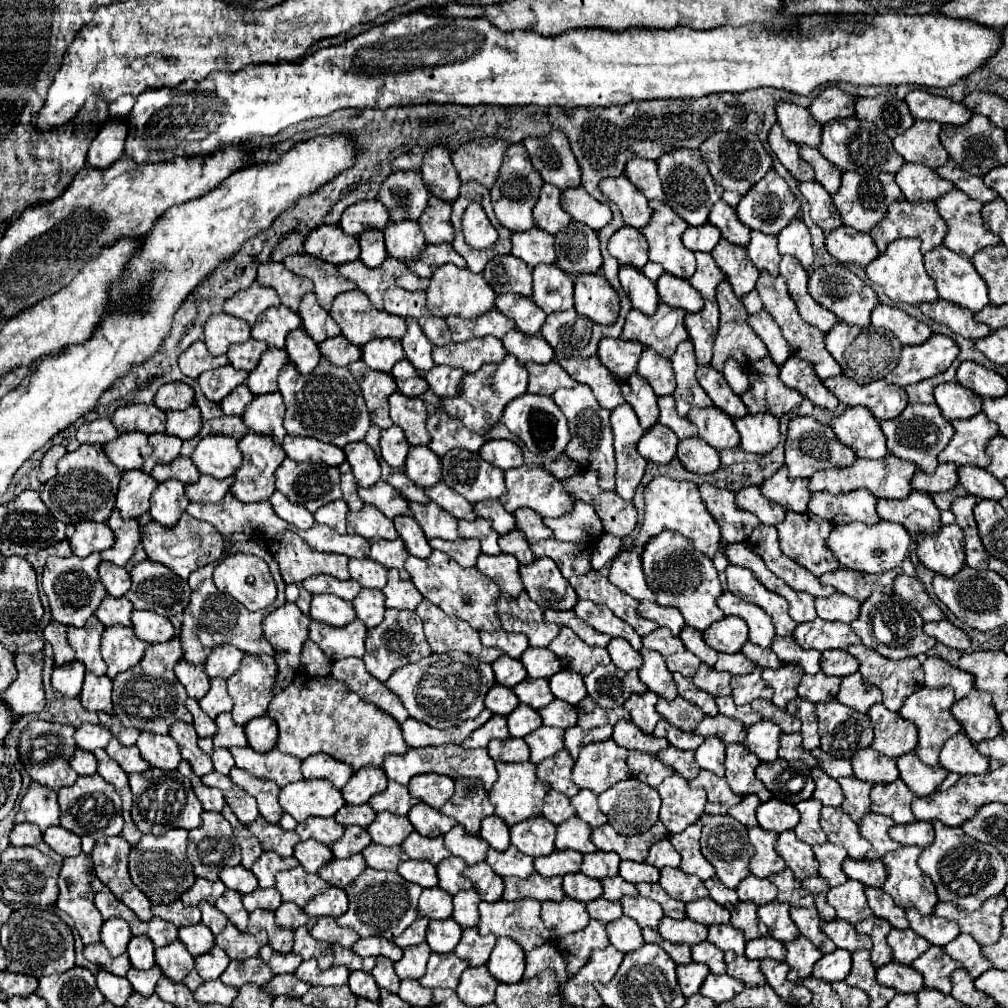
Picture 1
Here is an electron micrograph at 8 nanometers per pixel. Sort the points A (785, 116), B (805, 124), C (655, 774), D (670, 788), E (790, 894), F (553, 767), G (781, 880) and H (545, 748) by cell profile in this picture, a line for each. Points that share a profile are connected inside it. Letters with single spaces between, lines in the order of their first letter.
A B
C
D
E G
F
H

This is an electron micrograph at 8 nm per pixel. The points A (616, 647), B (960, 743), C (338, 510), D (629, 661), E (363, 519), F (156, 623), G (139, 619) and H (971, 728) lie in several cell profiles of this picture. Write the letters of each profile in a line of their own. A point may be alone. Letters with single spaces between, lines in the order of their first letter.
A D
B
C
E
F G
H

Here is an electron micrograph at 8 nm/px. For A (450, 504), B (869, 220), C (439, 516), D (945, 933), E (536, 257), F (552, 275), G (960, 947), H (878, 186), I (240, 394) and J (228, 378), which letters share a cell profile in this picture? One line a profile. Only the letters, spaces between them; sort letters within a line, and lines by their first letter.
A
B H
C
D
E
F
G
I
J

